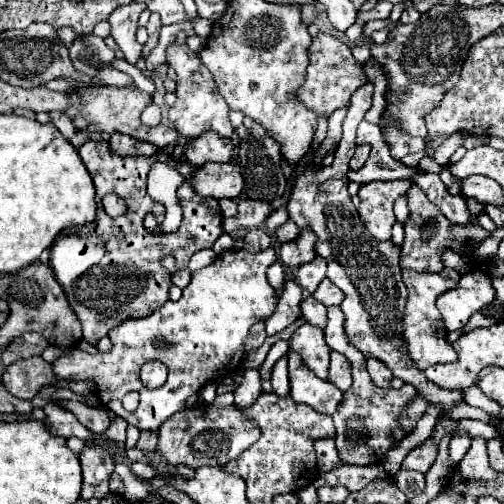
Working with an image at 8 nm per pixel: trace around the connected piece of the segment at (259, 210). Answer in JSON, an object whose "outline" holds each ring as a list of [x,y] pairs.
{"outline":[[[241,200],[237,206],[237,214],[223,220],[223,230],[233,232],[239,228],[259,228],[269,214],[269,204],[263,204],[261,200]]]}

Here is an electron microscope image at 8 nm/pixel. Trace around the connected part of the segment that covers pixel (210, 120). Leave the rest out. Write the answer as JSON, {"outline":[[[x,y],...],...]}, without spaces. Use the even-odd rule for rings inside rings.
{"outline":[[[173,42],[167,50],[167,64],[173,66],[177,72],[177,90],[175,90],[177,102],[169,110],[169,120],[171,120],[173,128],[187,138],[195,138],[209,130],[213,130],[221,136],[231,136],[233,126],[229,122],[229,106],[225,102],[225,98],[217,92],[217,84],[215,84],[213,76],[209,74],[209,70],[199,62],[199,56],[193,54],[187,48],[187,44],[179,46]]]}

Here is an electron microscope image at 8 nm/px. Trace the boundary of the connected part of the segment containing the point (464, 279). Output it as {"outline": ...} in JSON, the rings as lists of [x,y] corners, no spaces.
{"outline":[[[467,272],[461,276],[457,288],[447,290],[437,298],[437,308],[443,314],[445,328],[451,332],[463,328],[475,312],[489,306],[493,300],[495,288],[491,278],[485,272]]]}

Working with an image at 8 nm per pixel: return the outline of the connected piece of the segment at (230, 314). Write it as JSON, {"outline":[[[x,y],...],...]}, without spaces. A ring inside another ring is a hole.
{"outline":[[[273,246],[261,252],[225,250],[213,264],[193,272],[191,284],[183,290],[179,302],[169,300],[151,316],[137,320],[129,318],[109,330],[109,338],[113,342],[113,350],[109,354],[93,356],[83,350],[73,350],[55,360],[53,370],[59,378],[93,380],[97,384],[97,394],[107,408],[113,406],[115,414],[123,416],[139,430],[157,432],[167,418],[187,408],[187,398],[197,394],[203,384],[237,372],[245,356],[245,340],[251,326],[269,318],[277,308],[275,290],[267,282],[267,268],[275,262],[277,252]],[[153,340],[169,340],[173,346],[169,350],[157,350]],[[151,360],[163,362],[169,370],[167,382],[157,390],[147,390],[139,382],[141,366]],[[131,390],[141,394],[139,408],[135,412],[127,412],[121,406],[121,398]]]}

